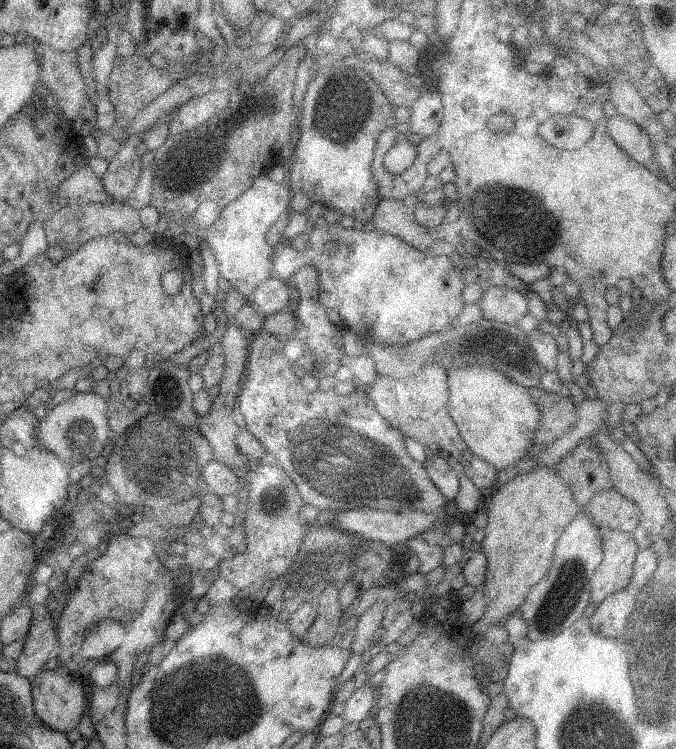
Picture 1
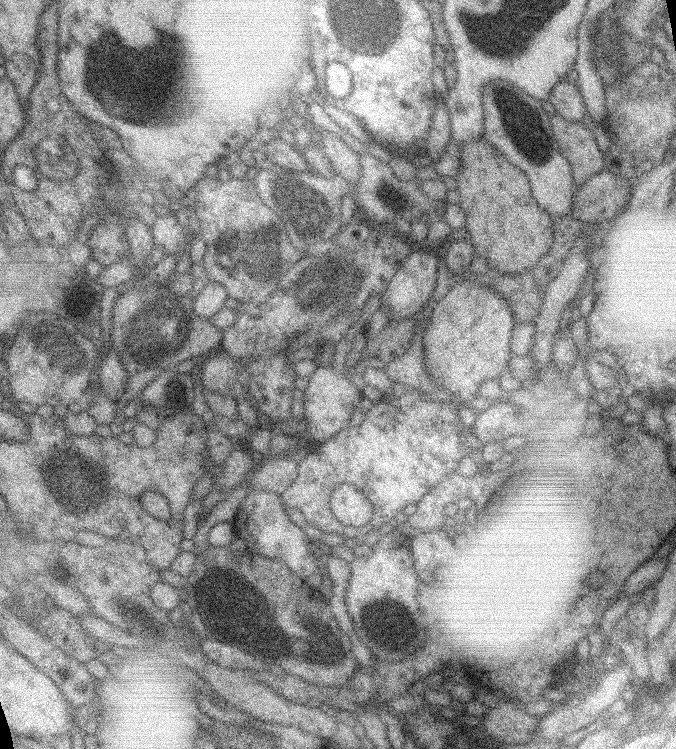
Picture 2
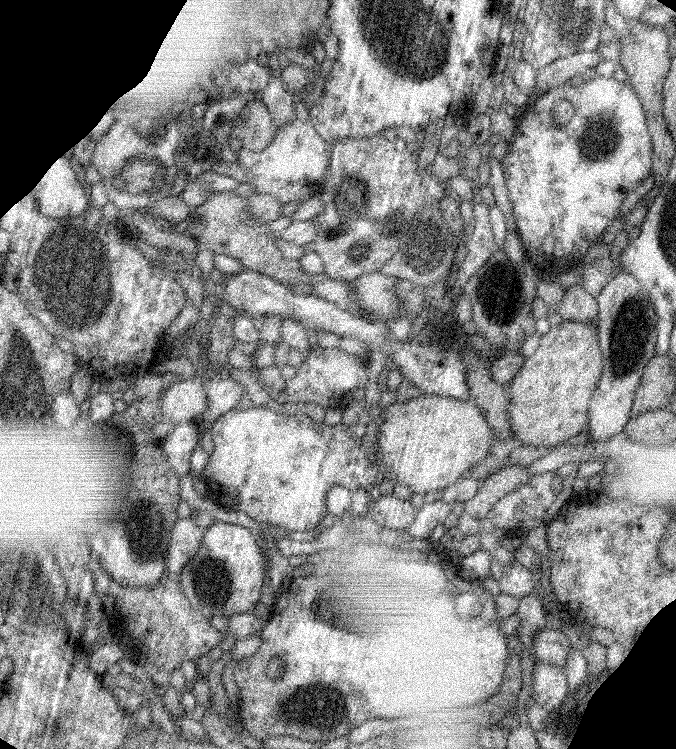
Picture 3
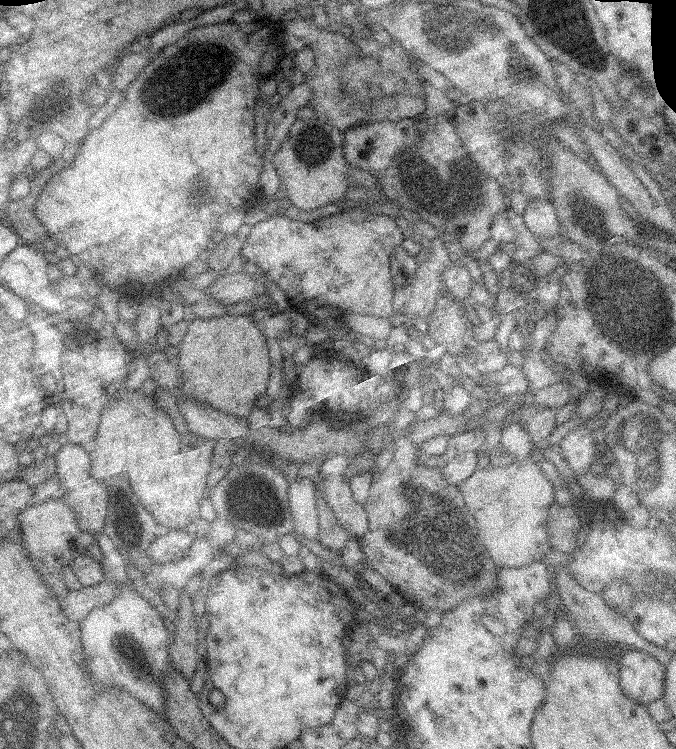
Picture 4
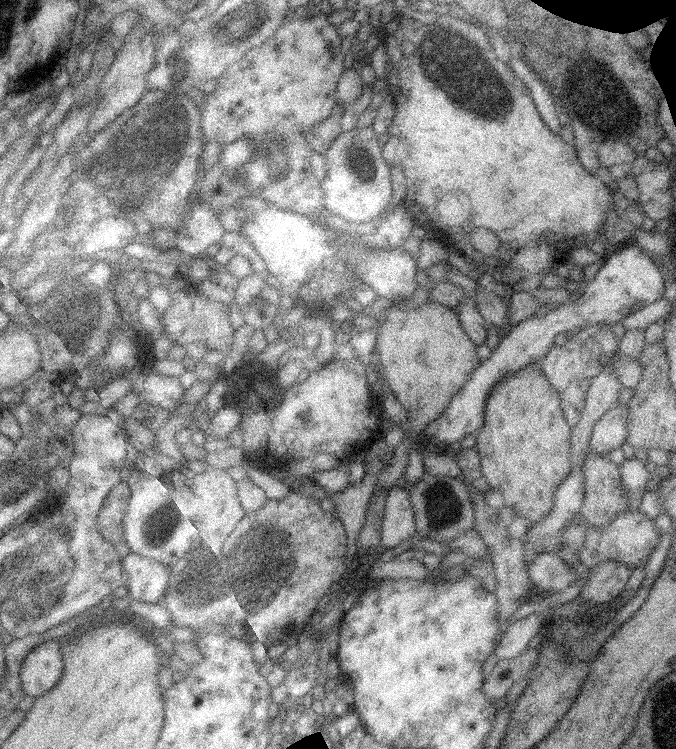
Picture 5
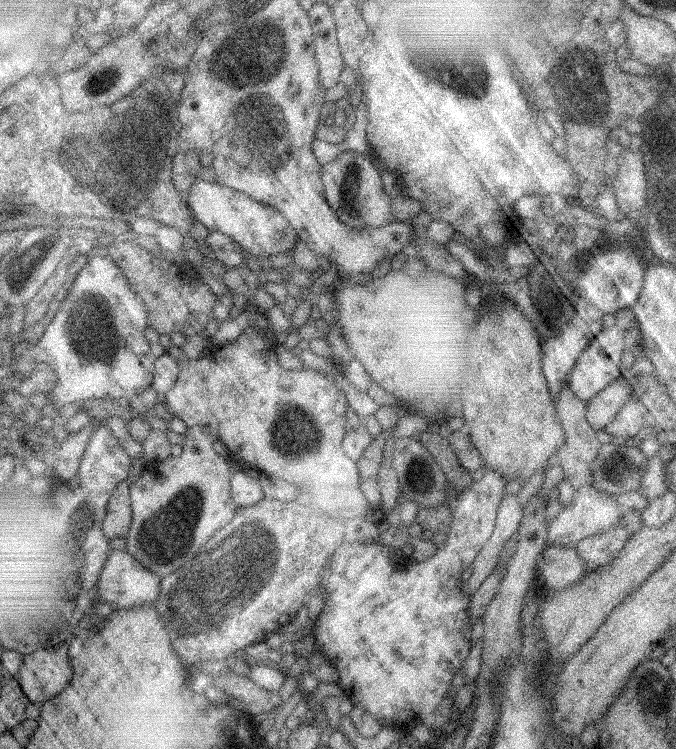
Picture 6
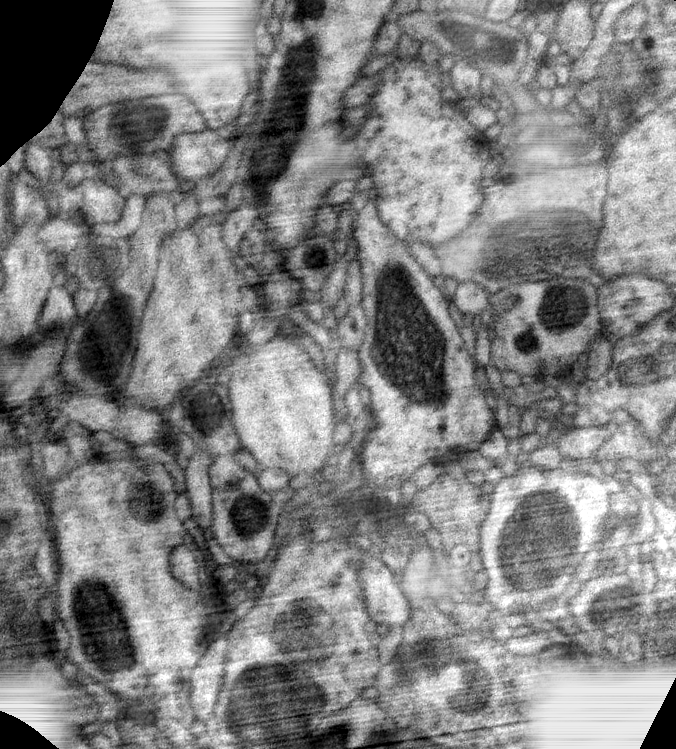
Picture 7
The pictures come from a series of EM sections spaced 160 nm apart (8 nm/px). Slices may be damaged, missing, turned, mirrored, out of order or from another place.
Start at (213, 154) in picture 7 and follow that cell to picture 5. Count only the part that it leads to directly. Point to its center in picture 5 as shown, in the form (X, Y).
(630, 539)

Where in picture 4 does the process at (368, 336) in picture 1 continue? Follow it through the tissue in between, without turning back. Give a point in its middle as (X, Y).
(339, 266)

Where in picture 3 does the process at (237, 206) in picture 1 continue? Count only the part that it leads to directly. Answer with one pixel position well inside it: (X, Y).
(180, 448)

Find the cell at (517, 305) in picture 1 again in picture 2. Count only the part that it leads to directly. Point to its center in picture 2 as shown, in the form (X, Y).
(498, 421)

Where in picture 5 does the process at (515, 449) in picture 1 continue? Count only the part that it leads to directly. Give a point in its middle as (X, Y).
(427, 357)

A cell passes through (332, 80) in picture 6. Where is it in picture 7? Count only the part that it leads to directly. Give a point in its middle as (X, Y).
(206, 679)

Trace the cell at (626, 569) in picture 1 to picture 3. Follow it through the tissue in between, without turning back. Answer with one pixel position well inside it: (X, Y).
(659, 382)

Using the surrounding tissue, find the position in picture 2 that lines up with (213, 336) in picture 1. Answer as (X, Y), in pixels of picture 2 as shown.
(223, 435)

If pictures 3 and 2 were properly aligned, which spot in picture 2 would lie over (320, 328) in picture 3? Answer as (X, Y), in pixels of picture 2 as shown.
(293, 353)

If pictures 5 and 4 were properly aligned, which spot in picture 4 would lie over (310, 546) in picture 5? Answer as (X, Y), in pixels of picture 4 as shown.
(391, 526)

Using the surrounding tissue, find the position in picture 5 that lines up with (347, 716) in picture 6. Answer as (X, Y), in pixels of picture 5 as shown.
(356, 728)

